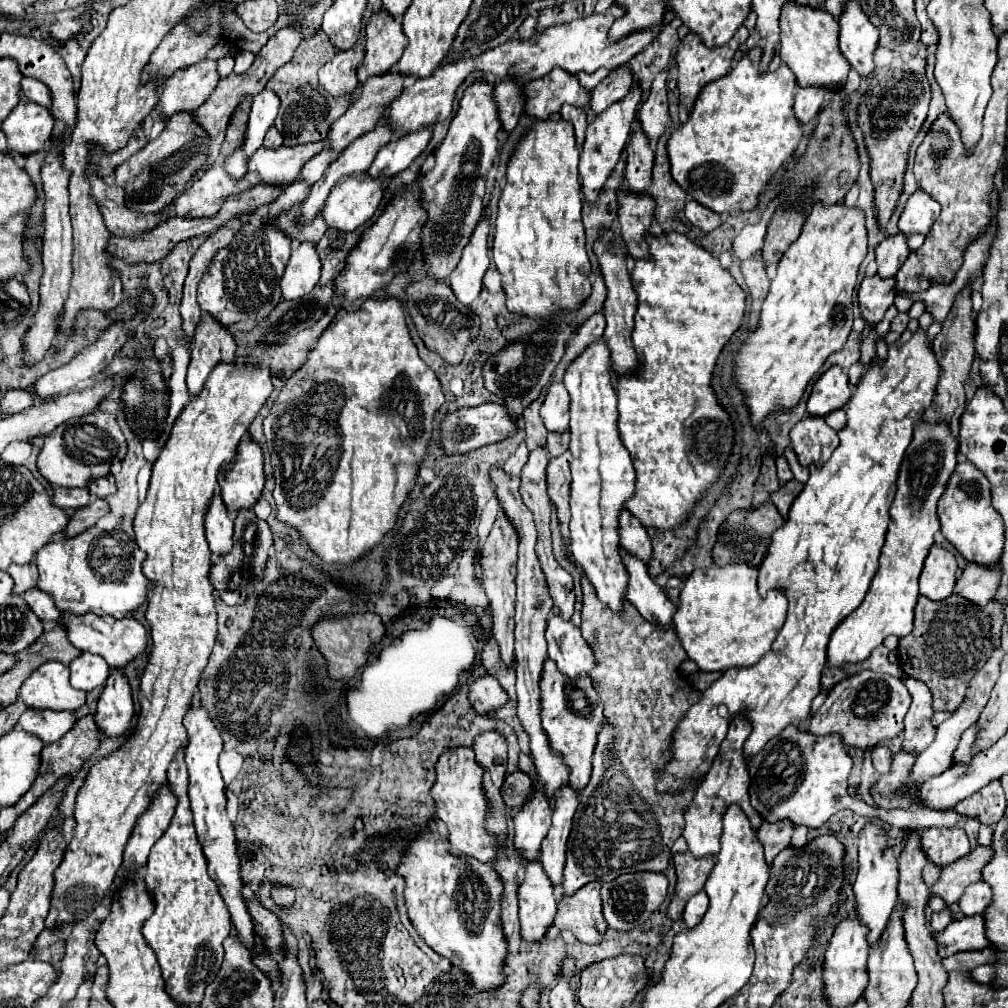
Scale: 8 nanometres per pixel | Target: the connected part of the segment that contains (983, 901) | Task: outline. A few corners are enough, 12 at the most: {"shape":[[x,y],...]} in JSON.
{"shape":[[974,882],[958,906],[964,916],[982,914],[990,904],[988,884]]}

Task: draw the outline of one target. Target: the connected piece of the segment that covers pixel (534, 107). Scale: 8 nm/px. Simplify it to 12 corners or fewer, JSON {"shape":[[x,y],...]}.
{"shape":[[562,68],[526,82],[524,112],[548,120],[590,92]]}

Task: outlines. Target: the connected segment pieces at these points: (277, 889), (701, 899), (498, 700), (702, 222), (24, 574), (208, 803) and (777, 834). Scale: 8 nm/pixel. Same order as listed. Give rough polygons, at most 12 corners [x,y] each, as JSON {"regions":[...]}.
{"regions":[[[272,884],[270,898],[278,908],[294,904],[292,886]],[[704,890],[688,900],[684,924],[688,928],[702,920],[708,908],[708,896]],[[494,676],[470,686],[468,700],[478,714],[506,704],[508,694]],[[694,200],[686,204],[686,218],[704,232],[720,226],[720,216]],[[10,564],[14,594],[24,594],[38,582],[36,564]],[[192,702],[188,798],[194,826],[238,938],[252,948],[234,824],[218,768],[222,738]],[[788,820],[762,822],[758,840],[772,866],[790,846],[794,826]]]}

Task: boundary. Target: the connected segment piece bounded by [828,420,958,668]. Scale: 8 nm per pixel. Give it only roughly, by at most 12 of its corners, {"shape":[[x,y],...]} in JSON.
{"shape":[[948,424],[914,426],[878,572],[834,630],[830,666],[912,632],[936,504],[956,468]]}

